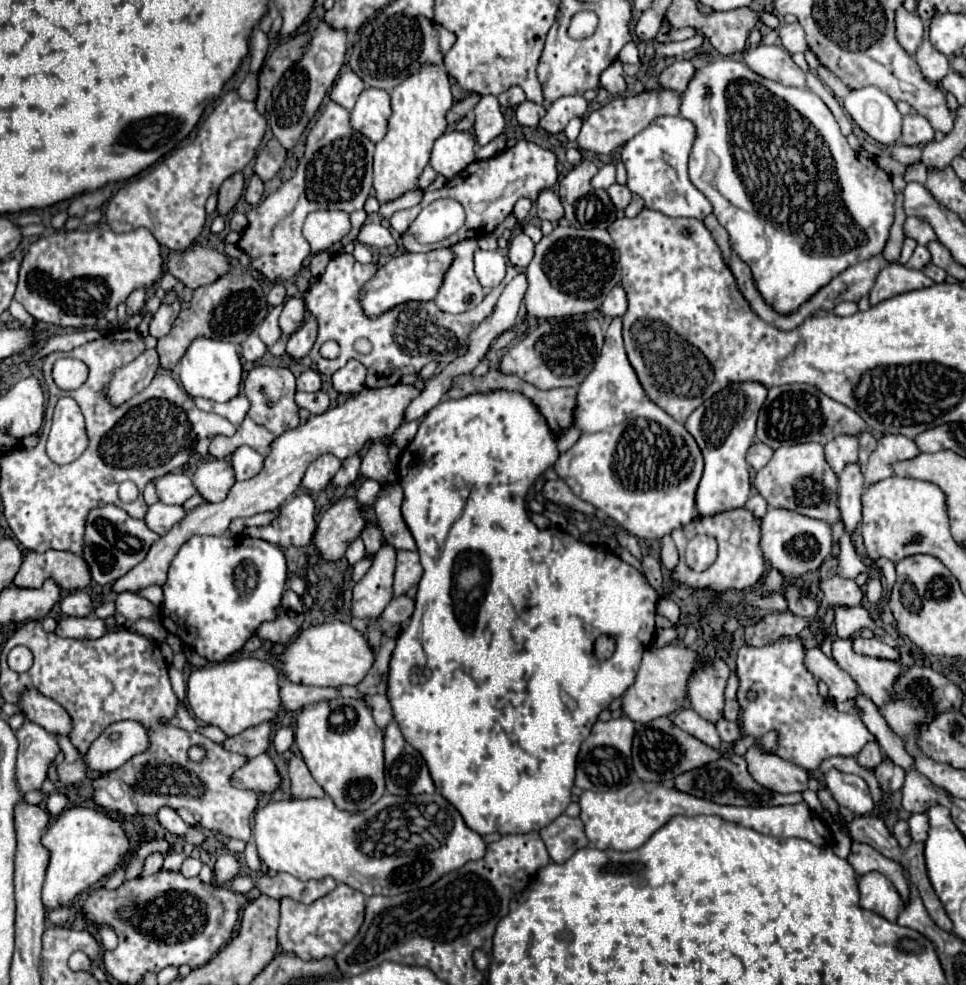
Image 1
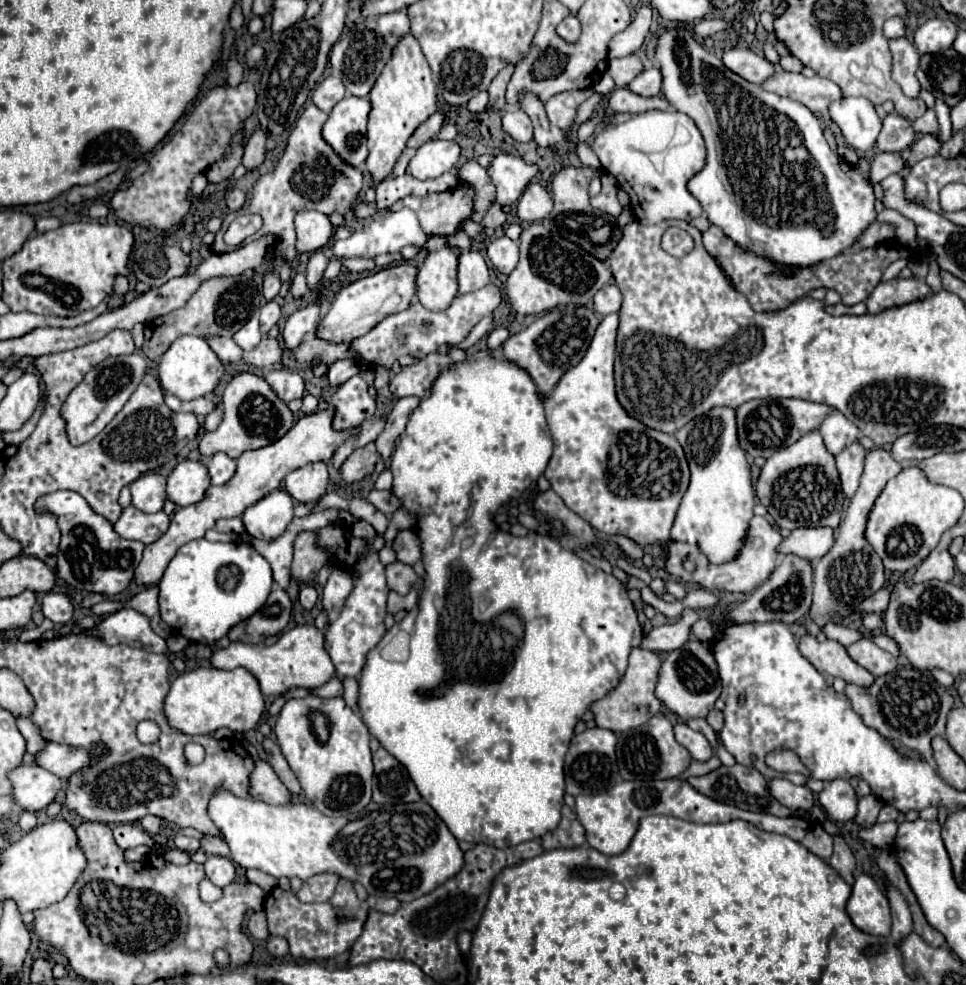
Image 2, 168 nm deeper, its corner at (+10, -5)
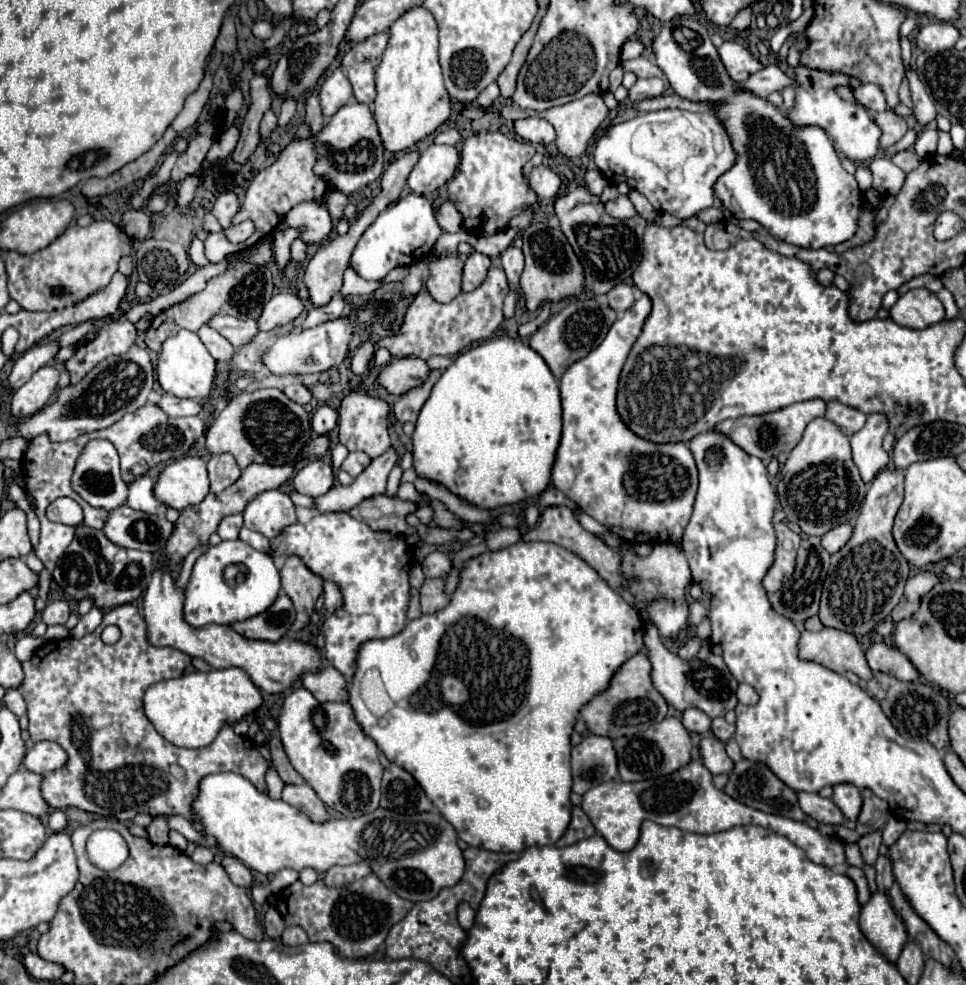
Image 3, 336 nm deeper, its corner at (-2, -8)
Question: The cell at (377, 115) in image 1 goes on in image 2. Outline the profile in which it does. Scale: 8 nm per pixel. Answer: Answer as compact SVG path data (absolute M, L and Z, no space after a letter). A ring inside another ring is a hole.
M348 95L332 109L322 129L322 137L344 161L354 167L368 157L366 123L370 109L372 105L368 99Z

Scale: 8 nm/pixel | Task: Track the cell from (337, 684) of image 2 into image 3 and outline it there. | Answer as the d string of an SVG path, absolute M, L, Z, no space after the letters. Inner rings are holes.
M328 666L320 672L306 672L302 676L302 686L316 696L320 702L344 702L346 700L346 680L344 676Z

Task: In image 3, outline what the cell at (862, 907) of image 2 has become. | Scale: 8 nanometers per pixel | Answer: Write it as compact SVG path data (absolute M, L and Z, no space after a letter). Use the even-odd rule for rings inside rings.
M876 892L860 912L860 930L868 942L892 964L898 960L904 944L908 942L908 932L900 916L892 910L888 896Z

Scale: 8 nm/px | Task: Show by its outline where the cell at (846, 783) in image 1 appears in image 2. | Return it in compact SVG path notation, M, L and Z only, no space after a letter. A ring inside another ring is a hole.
M844 779L828 781L826 787L818 793L818 801L826 809L828 817L834 821L850 821L856 817L858 797L850 781Z

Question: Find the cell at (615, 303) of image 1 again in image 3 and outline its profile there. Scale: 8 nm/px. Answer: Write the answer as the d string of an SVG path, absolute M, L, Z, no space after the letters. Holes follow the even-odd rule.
M618 284L616 288L612 288L612 290L608 292L608 300L610 300L610 306L612 306L616 312L624 312L624 310L628 310L628 308L634 304L634 300L636 300L634 288L628 286L628 284Z

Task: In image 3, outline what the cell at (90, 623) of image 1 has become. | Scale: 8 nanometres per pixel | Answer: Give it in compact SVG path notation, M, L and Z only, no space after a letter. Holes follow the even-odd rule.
M156 568L152 572L150 584L144 594L144 620L148 624L148 640L154 646L170 646L192 658L206 660L212 668L242 668L250 680L264 692L278 694L288 690L302 674L316 672L320 662L320 652L314 644L304 644L298 640L282 638L280 642L246 640L230 626L208 624L194 628L184 620L184 590L176 588L172 570Z

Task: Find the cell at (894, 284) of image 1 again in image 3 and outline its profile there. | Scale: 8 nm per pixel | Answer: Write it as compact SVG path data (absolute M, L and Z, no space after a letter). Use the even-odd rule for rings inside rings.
M916 288L898 298L890 316L900 326L924 330L944 320L944 306L928 288Z

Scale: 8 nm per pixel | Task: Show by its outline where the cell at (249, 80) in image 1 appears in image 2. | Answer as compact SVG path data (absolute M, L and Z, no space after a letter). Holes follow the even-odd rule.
M228 61L228 85L236 87L244 79L244 67L238 61Z

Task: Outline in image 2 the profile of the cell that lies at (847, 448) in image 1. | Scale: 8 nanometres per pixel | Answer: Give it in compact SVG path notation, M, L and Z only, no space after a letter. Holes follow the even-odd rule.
M834 409L820 425L820 435L824 439L828 453L832 453L836 457L844 447L852 445L858 439L860 431L856 429L856 425L852 421L848 421L842 413L838 413Z

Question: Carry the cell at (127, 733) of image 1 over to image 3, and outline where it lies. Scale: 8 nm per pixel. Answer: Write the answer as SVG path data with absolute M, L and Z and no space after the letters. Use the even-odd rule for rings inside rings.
M36 742L22 760L22 768L46 776L66 764L66 752L56 742Z

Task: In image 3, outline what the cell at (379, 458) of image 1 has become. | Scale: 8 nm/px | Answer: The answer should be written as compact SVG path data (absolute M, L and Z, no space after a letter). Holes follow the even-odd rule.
M350 452L342 464L342 470L346 470L352 478L356 478L368 464L370 464L370 458L364 452Z

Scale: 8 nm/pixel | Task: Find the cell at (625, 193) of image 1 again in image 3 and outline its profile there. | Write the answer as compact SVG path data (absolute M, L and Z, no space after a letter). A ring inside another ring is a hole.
M618 196L616 200L606 202L606 212L612 218L618 218L618 220L628 220L628 218L636 216L636 210L634 210L634 206L632 206L628 196Z

